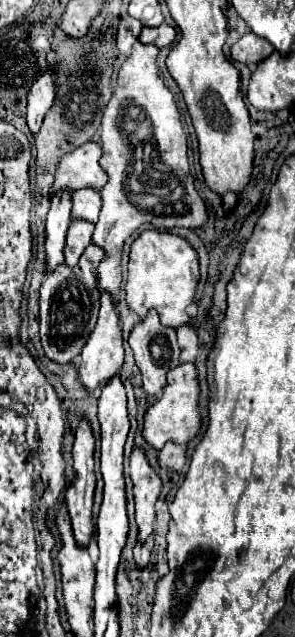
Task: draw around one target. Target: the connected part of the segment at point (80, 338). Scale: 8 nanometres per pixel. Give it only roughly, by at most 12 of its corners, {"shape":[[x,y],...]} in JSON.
{"shape":[[89,245],[39,289],[39,335],[53,363],[73,363],[97,323]]}

